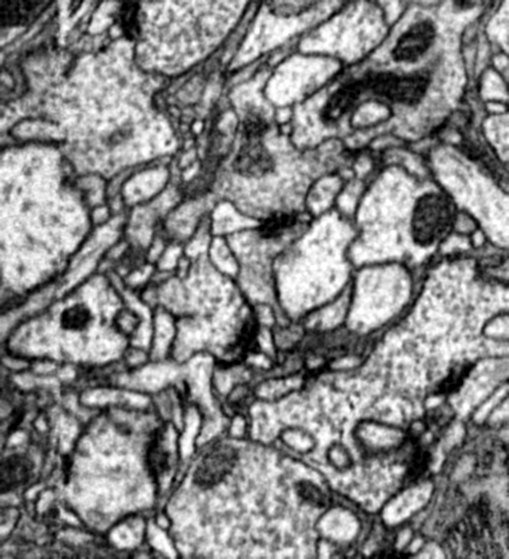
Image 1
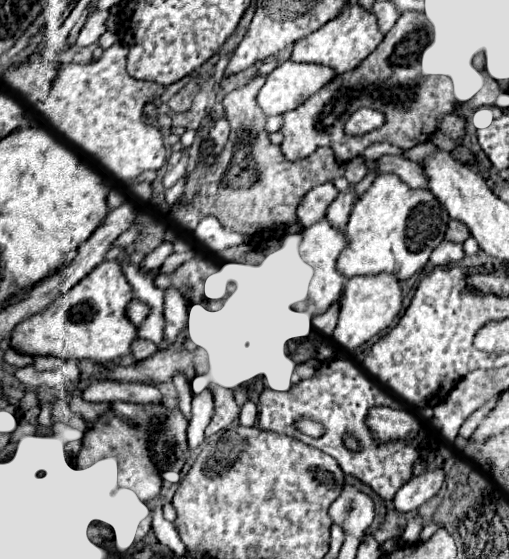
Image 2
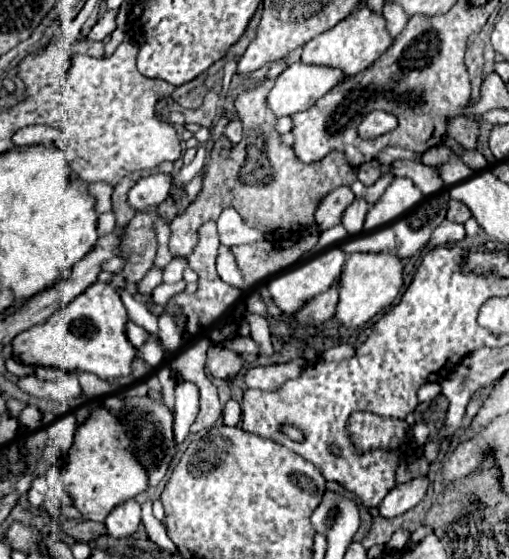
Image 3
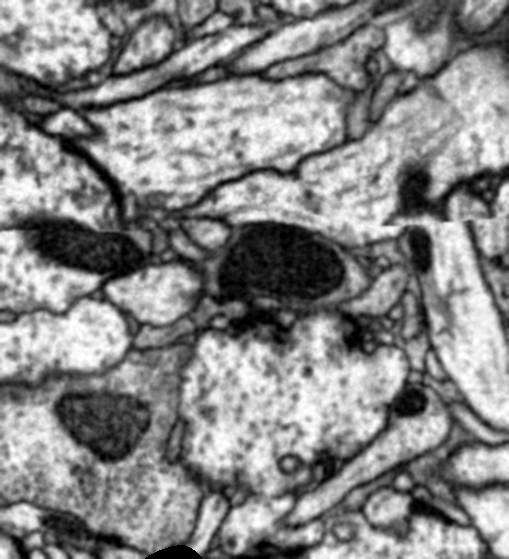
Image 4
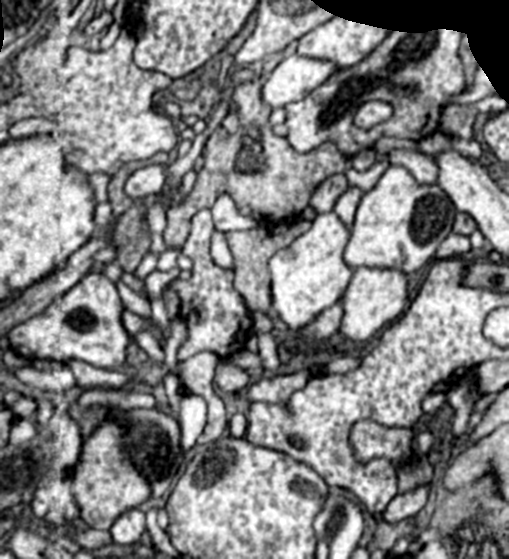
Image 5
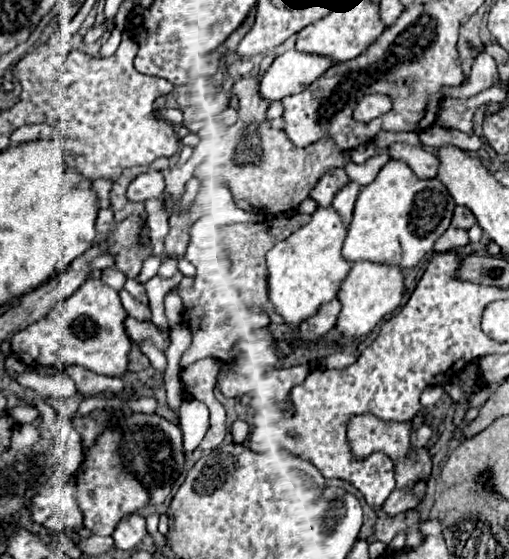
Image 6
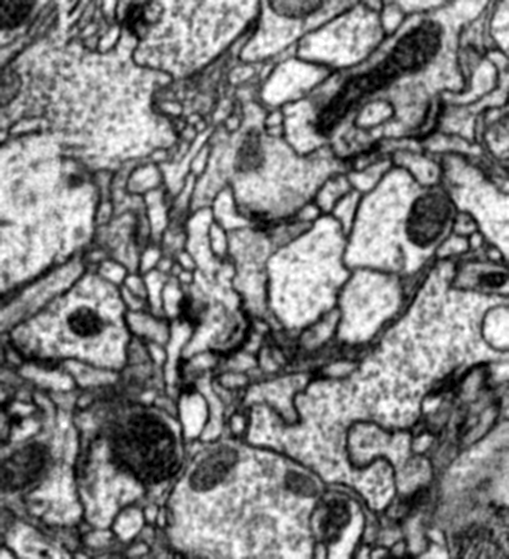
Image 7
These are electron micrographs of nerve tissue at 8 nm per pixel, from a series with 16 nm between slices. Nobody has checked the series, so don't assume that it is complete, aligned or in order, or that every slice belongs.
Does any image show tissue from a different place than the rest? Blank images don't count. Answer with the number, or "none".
4

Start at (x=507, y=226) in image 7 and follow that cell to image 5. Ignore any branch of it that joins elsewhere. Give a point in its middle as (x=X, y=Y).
(x=503, y=221)

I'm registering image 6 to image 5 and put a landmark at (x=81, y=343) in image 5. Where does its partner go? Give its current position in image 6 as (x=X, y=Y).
(x=82, y=350)

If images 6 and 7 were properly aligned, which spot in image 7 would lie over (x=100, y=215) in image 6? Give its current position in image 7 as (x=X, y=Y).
(x=99, y=208)

